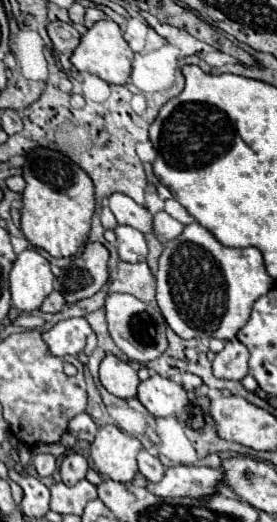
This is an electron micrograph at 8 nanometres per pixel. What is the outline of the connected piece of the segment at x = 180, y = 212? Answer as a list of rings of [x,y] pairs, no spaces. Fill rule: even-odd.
[[[168,199],[166,201],[166,207],[164,207],[164,211],[168,213],[168,215],[172,215],[174,219],[178,219],[182,225],[188,225],[188,223],[192,223],[194,219],[188,215],[188,211],[176,201],[176,199]]]

